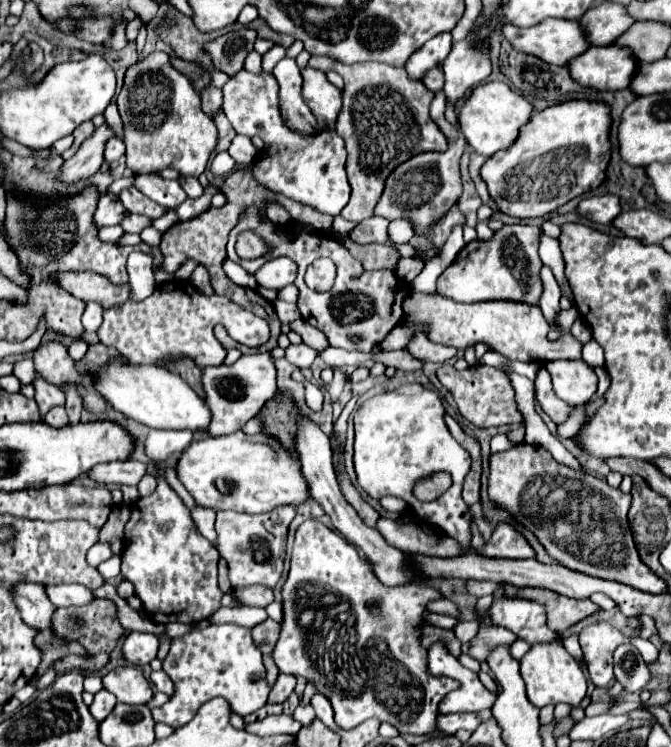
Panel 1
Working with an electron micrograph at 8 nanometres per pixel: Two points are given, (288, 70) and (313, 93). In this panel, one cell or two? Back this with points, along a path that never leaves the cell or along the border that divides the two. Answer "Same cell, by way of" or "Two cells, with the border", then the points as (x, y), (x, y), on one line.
Two cells, with the border (301, 71), (301, 94), (304, 103), (309, 105), (320, 129)

